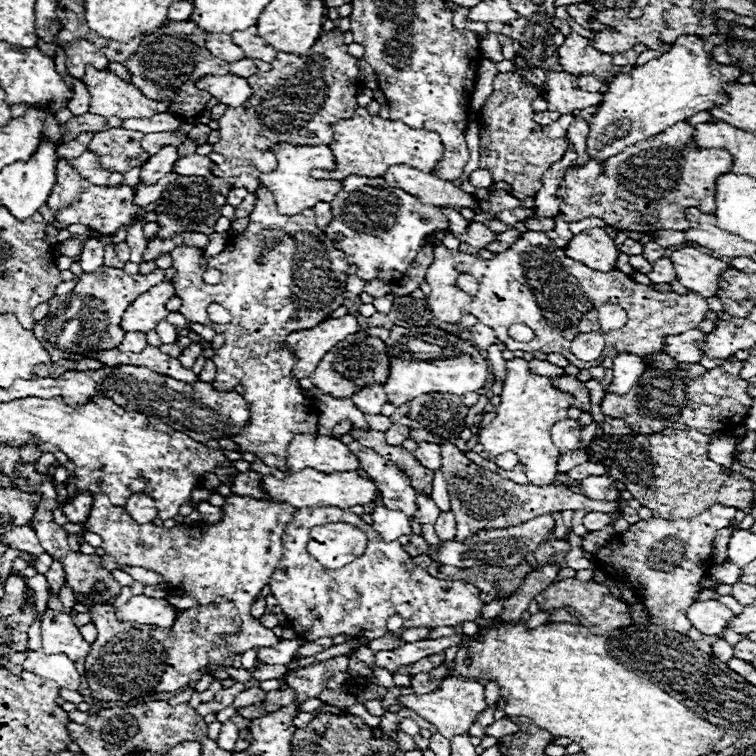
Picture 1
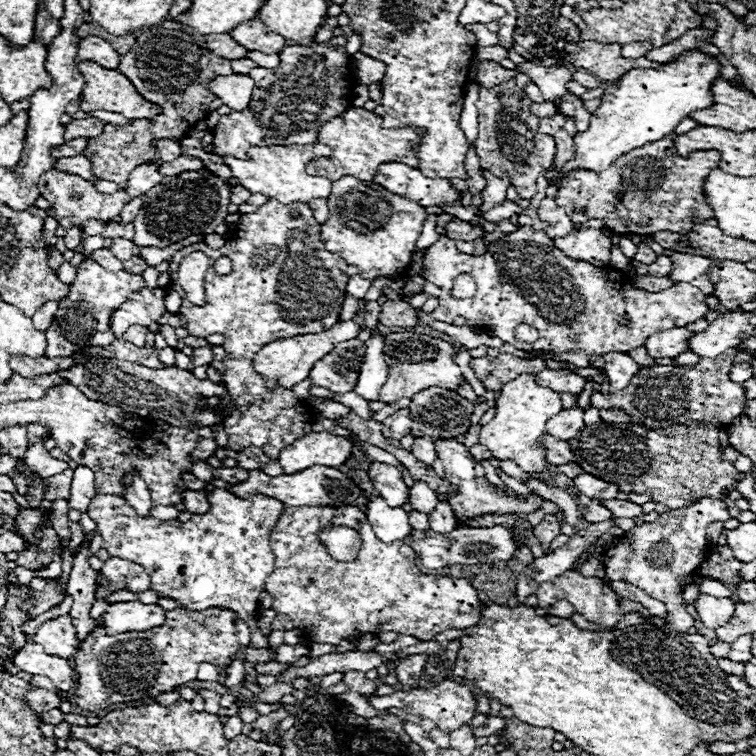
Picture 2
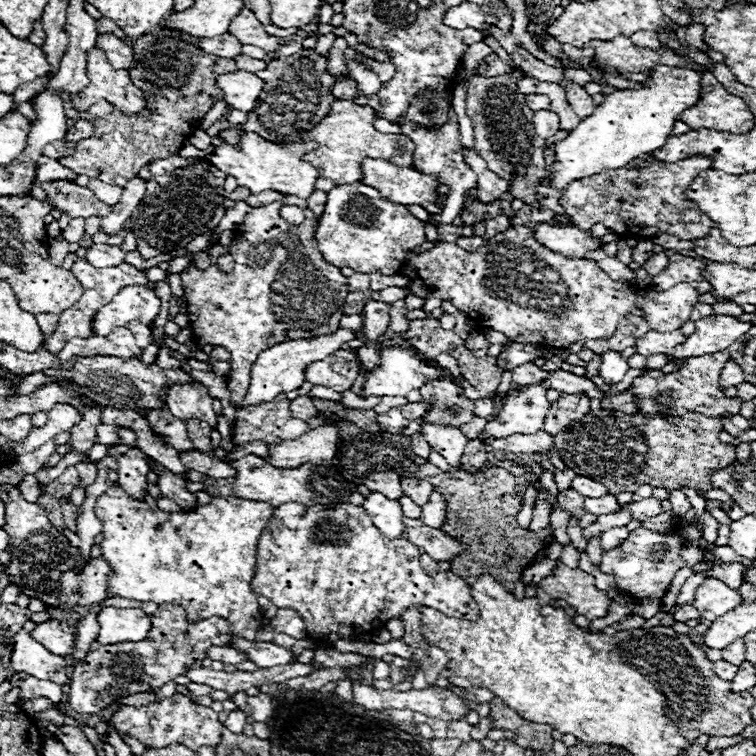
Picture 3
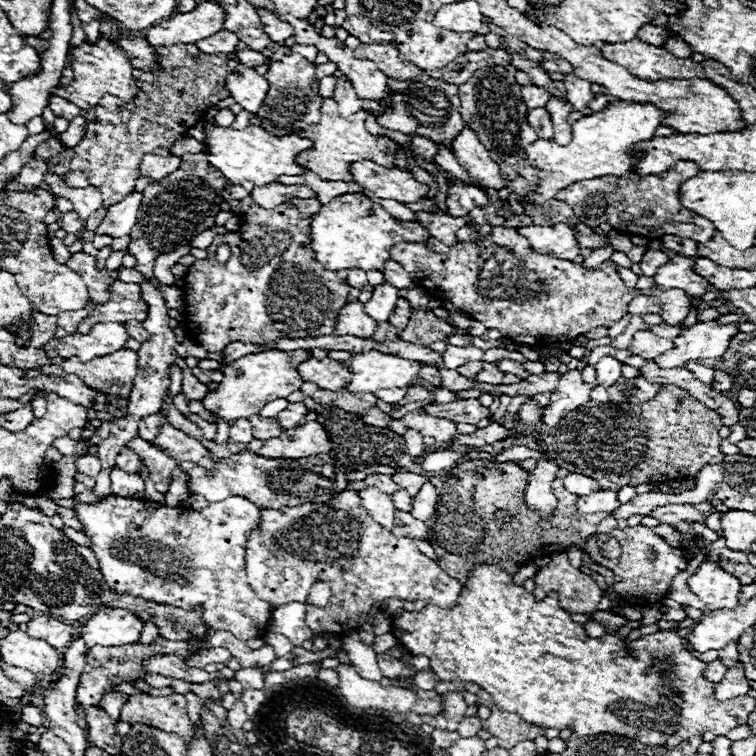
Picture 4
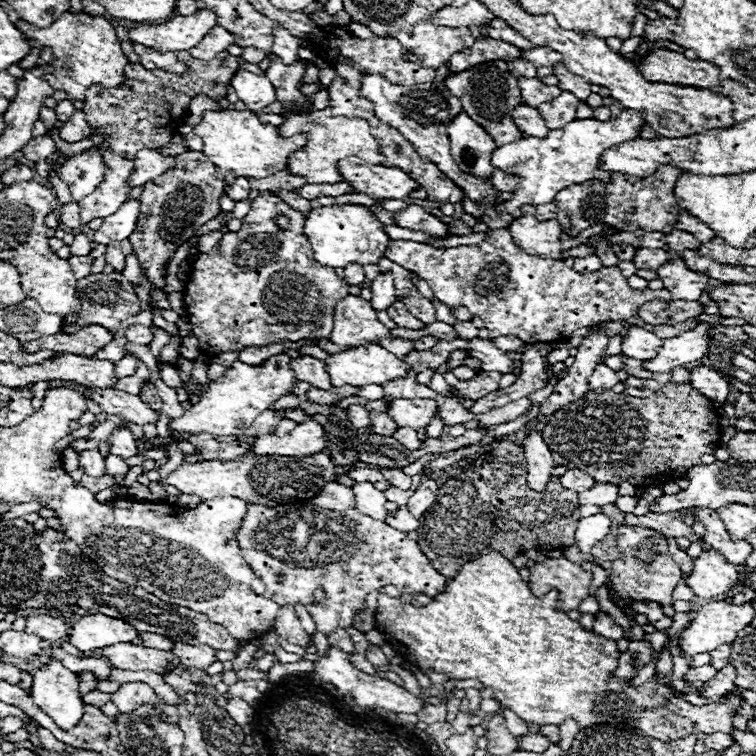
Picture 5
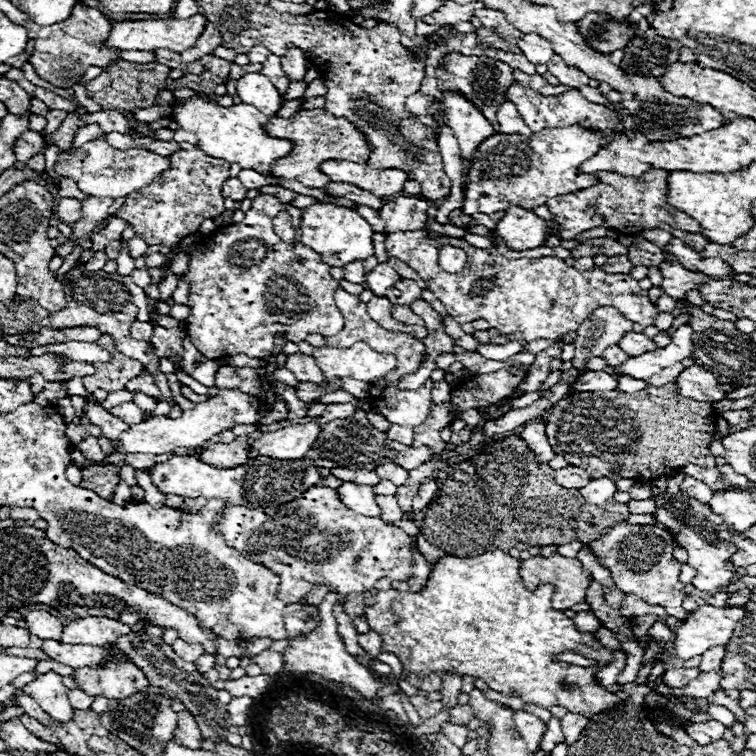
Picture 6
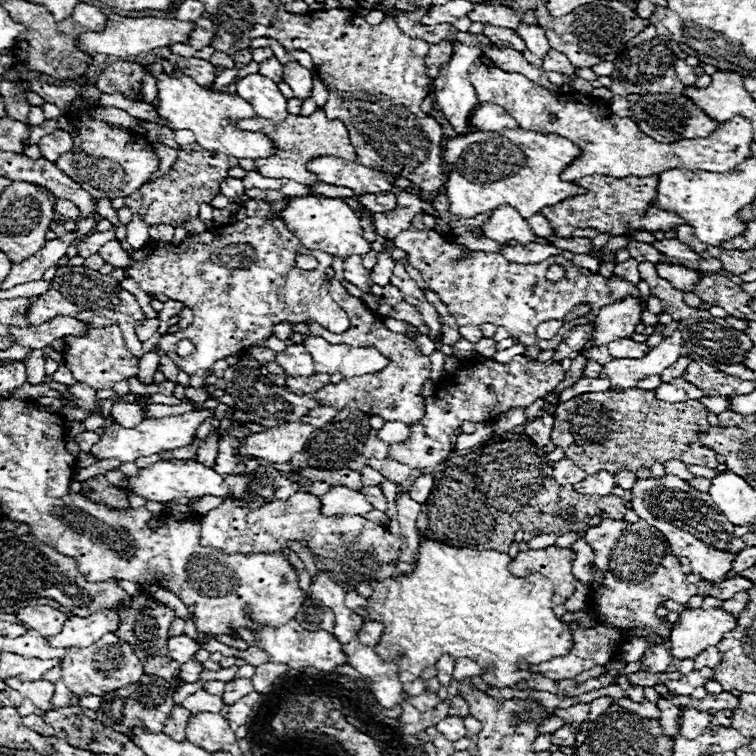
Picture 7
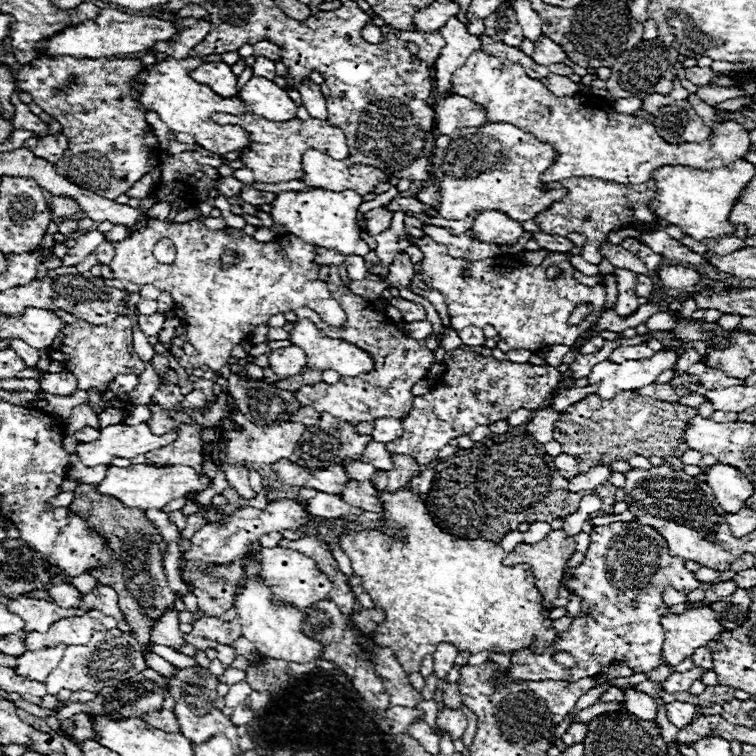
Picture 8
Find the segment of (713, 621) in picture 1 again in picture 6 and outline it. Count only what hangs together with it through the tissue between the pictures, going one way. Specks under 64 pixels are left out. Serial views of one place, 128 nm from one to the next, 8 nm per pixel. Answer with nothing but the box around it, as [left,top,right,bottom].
[652,472,736,592]

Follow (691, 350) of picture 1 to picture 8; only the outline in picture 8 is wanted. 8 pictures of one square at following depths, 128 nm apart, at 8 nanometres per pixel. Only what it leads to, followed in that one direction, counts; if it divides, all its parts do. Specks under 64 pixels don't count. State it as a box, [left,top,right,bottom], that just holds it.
[610,344,654,364]

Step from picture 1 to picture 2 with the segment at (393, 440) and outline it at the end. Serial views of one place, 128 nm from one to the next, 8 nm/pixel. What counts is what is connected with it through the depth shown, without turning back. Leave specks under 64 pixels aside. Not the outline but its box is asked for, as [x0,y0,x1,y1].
[382,408,410,438]

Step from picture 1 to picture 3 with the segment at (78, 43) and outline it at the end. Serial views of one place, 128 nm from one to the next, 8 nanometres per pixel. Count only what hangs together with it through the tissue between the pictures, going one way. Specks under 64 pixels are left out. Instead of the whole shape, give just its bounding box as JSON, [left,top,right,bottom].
[98,34,134,70]

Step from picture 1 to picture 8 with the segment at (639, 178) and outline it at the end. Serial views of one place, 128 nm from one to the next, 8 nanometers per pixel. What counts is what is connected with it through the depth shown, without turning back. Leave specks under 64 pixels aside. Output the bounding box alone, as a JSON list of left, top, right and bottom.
[534,180,658,264]

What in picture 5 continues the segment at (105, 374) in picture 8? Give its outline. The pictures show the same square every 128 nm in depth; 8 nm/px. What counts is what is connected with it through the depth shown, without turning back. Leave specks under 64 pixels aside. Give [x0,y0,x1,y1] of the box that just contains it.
[114,356,138,378]

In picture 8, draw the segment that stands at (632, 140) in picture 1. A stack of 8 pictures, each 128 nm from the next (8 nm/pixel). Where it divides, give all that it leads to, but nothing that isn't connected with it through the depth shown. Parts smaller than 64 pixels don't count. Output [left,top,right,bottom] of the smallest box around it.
[430,122,568,220]

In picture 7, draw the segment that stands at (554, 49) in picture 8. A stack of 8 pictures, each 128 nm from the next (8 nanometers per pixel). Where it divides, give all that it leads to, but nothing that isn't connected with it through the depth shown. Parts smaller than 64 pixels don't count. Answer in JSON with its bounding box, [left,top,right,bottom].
[542,50,574,76]

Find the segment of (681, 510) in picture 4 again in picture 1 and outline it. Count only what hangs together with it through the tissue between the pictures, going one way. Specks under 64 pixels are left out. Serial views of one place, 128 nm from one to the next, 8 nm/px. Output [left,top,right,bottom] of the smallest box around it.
[442,444,620,540]

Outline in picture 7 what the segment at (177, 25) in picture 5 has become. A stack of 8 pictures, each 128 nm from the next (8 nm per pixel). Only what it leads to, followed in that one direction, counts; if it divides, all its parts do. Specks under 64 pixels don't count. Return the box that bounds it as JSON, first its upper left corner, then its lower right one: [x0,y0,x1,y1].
[78,14,192,58]

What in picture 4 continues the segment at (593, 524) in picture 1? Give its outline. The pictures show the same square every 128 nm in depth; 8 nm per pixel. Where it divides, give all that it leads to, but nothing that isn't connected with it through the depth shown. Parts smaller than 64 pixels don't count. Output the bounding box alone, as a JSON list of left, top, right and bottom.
[576,490,620,514]

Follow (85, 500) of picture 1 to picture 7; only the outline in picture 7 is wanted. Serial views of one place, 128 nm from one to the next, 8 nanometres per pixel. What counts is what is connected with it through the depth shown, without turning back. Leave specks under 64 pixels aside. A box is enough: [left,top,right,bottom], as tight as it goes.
[74,430,100,454]

